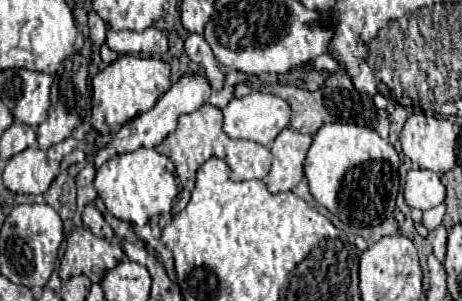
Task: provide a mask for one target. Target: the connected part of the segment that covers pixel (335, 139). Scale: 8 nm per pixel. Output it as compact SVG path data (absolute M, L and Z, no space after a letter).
M329 123L324 124L308 150L304 162L304 174L310 184L310 194L316 198L318 204L328 208L334 216L350 226L378 226L394 212L396 194L398 194L398 166L400 158L394 146L382 140L374 130L356 126L354 123Z

